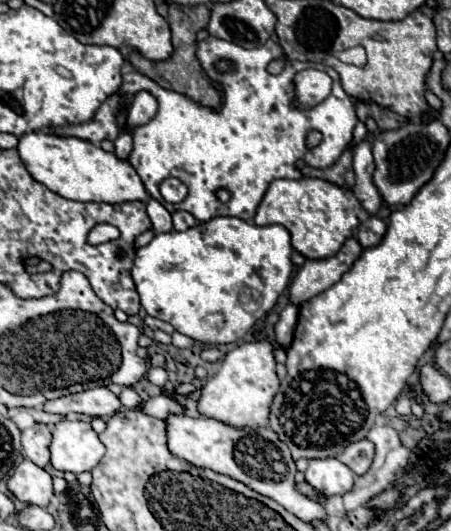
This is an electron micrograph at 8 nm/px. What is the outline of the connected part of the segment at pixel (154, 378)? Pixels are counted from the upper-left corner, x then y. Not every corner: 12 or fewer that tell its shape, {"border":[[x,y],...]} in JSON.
{"border":[[149,368],[145,376],[151,384],[163,386],[167,372],[163,368]]}

